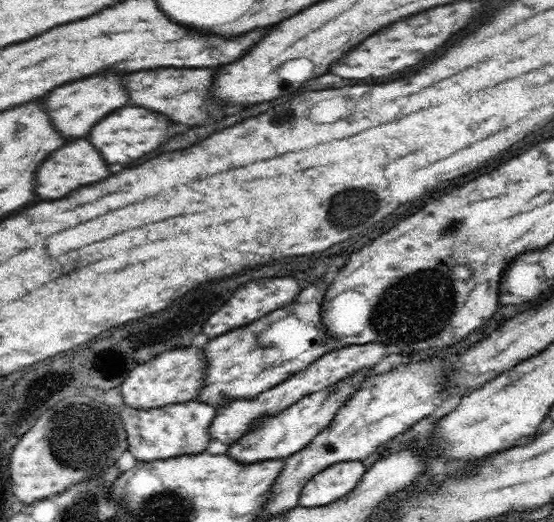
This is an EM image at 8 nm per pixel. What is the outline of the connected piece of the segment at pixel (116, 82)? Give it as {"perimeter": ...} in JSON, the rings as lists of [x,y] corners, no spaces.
{"perimeter":[[[107,72],[107,74],[97,74],[91,78],[83,78],[83,80],[59,86],[51,94],[47,94],[43,104],[45,104],[45,110],[47,110],[55,130],[59,130],[61,136],[81,138],[87,132],[91,132],[91,128],[101,118],[105,118],[107,114],[111,114],[117,108],[123,108],[127,100],[129,100],[129,94],[123,86],[123,74]]]}

